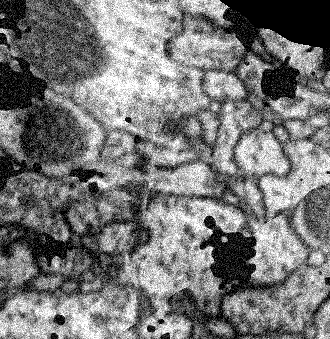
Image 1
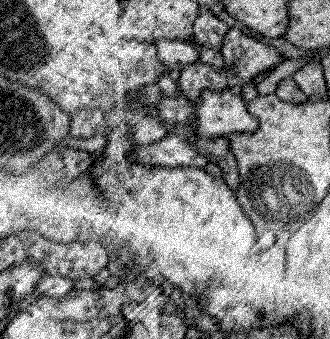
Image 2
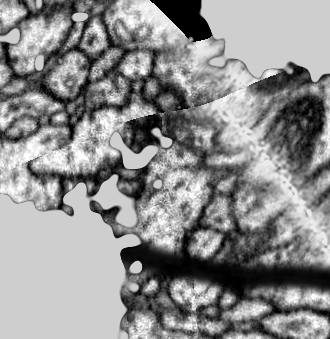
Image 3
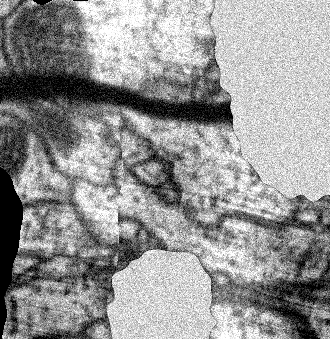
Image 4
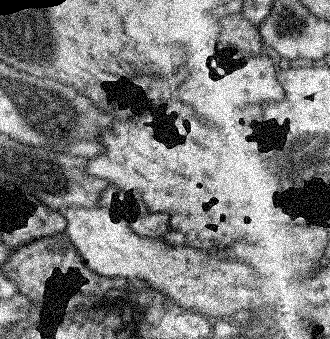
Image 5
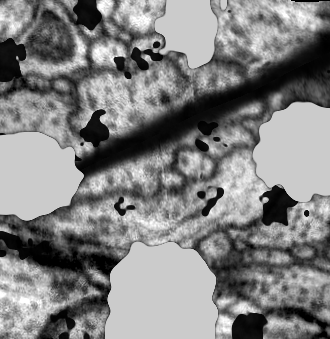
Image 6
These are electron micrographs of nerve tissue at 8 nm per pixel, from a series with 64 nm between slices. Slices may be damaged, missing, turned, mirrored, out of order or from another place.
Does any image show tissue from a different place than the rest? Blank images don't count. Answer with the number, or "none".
none

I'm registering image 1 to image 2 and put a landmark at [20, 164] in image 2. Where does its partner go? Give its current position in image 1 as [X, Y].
[48, 168]

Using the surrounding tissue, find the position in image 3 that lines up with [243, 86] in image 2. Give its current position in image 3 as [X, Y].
[68, 113]

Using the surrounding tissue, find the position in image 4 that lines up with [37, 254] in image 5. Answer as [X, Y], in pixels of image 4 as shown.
[32, 218]

